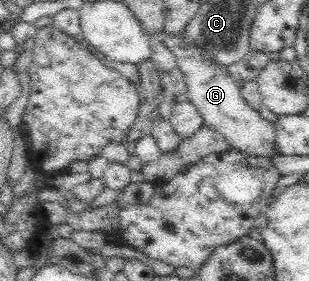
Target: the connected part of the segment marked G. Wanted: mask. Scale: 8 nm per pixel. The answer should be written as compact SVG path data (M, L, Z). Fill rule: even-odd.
M183 32L176 35L159 34L165 46L177 59L177 67L185 73L187 81L187 100L193 103L203 119L203 123L220 132L232 150L241 151L249 157L261 157L272 160L280 154L276 145L276 134L273 123L263 118L259 111L251 108L241 96L236 81L228 74L227 68L209 64L202 58L201 51L195 47L183 47Z

